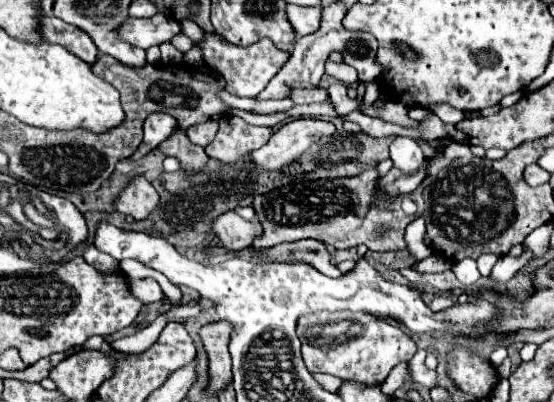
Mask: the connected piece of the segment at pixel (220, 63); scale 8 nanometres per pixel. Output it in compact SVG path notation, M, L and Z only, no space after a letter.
M206 33L204 41L198 43L204 53L204 63L212 67L218 75L224 77L226 89L238 97L256 97L262 89L266 89L268 81L280 71L280 67L288 61L288 53L278 51L270 39L260 39L250 47L236 47L232 43L222 41L218 33Z

